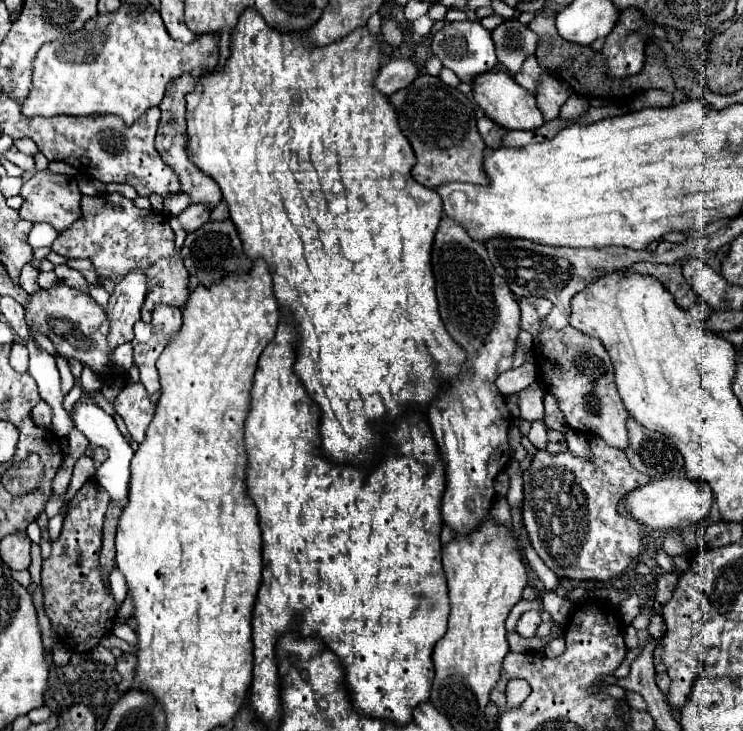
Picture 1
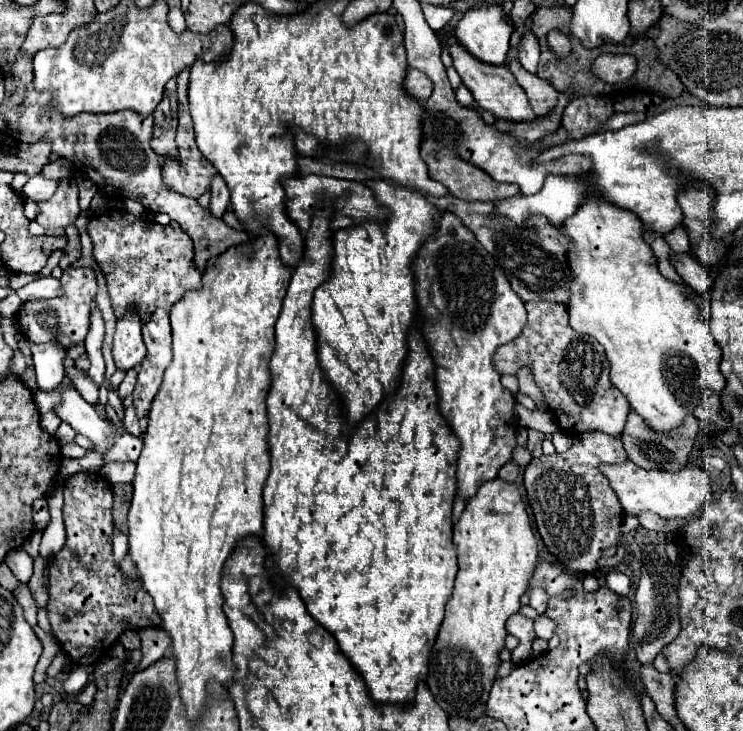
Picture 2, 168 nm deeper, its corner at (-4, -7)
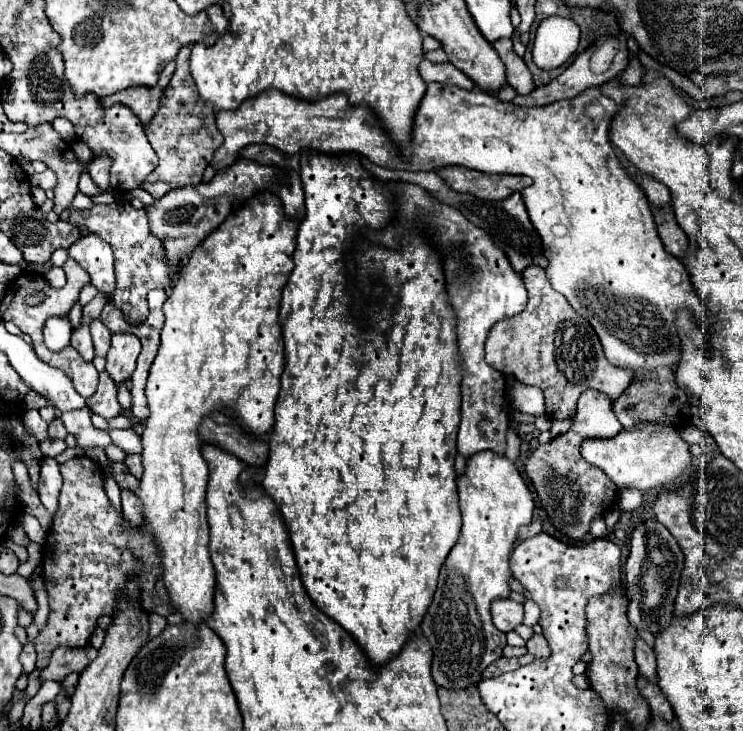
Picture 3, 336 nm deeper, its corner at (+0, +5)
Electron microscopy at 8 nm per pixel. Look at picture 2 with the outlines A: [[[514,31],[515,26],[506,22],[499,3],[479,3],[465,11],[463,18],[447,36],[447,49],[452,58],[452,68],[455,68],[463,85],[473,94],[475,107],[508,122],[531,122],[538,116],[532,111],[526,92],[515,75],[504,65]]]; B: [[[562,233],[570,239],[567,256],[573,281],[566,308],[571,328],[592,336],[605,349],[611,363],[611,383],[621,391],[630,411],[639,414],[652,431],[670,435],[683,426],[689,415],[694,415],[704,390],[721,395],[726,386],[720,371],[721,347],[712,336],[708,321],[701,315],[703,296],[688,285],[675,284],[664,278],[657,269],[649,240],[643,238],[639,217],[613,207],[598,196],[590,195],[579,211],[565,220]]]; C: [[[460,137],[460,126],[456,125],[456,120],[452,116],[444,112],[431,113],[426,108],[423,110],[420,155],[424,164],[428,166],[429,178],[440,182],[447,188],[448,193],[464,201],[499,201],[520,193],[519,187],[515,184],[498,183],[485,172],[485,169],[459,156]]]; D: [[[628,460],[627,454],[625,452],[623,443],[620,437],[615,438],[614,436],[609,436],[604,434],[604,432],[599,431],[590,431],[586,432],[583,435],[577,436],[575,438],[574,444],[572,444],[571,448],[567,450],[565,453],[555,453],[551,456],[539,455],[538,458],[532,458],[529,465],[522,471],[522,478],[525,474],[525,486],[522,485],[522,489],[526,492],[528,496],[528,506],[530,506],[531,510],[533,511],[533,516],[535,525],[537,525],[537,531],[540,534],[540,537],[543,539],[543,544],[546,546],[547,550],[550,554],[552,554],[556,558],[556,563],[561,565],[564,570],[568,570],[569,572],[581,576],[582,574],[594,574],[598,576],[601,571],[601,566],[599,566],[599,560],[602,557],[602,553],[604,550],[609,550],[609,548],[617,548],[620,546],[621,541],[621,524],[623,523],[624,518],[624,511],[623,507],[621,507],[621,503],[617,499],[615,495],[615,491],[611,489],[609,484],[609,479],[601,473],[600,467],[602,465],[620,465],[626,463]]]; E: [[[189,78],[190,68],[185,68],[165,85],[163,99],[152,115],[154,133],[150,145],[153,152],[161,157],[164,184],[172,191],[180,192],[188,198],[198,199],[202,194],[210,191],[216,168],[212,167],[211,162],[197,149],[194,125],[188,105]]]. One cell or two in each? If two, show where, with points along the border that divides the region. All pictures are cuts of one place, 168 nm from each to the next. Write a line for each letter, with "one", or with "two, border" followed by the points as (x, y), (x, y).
A: two, border (449, 35), (476, 59), (493, 65), (503, 65)
B: one
C: one
D: one
E: two, border (176, 77), (177, 125), (175, 143), (177, 156), (170, 158), (164, 155), (161, 158)

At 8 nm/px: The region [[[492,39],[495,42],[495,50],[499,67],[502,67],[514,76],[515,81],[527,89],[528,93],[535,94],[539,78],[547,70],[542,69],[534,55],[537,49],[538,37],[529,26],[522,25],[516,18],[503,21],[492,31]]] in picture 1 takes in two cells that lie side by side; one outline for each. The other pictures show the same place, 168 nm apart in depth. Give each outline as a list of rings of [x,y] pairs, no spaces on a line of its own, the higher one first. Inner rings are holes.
[[[516,18],[503,21],[492,31],[499,67],[515,76],[525,58],[535,53],[538,37]]]
[[[532,54],[525,58],[521,70],[515,74],[514,79],[521,87],[527,89],[528,93],[535,94],[539,78],[542,77],[546,71],[547,70],[540,67],[535,55]]]

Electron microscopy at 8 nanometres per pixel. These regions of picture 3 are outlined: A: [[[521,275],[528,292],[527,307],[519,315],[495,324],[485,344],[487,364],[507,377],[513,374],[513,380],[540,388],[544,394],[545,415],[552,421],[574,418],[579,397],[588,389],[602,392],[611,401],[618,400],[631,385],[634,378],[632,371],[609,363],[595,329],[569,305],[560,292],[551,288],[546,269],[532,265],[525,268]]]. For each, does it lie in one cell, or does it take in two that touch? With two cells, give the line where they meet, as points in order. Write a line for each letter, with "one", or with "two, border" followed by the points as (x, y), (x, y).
A: one

